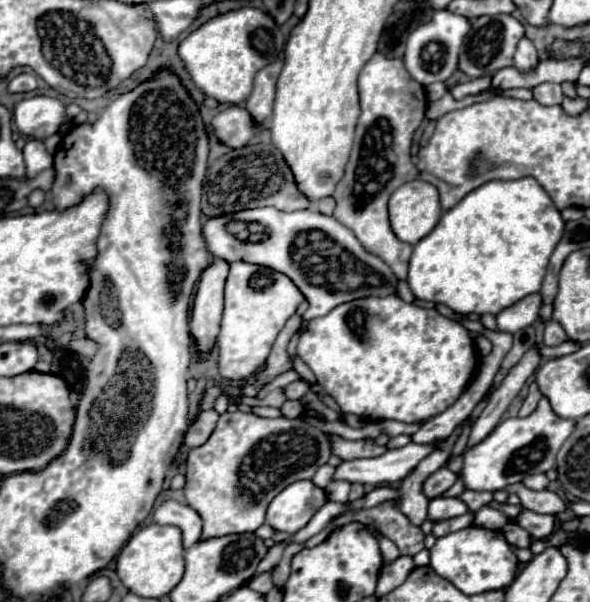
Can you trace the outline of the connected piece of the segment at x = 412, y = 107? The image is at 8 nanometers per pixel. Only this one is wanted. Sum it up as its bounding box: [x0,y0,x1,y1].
[334,52,428,280]

